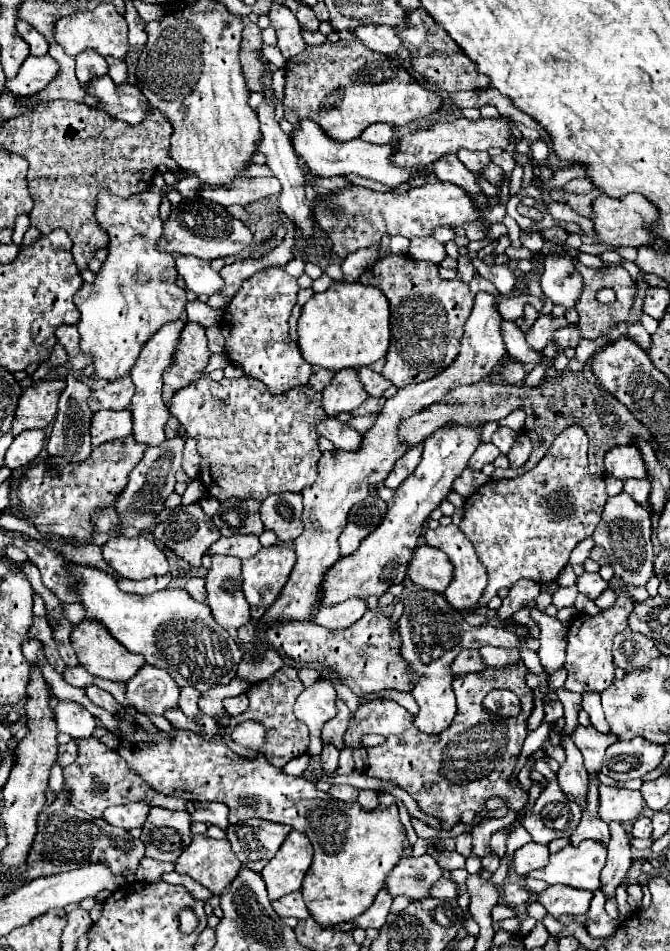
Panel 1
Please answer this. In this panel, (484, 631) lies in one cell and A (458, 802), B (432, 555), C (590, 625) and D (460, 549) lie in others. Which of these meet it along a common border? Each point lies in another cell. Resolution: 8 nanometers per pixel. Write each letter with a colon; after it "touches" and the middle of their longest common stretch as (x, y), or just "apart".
A: touches (445, 728)
B: touches (431, 590)
C: apart
D: touches (450, 604)

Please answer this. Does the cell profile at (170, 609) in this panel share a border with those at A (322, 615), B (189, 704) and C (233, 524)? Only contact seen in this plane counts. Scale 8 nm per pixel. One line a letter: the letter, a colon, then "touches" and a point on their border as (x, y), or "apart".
A: apart
B: touches (191, 687)
C: apart

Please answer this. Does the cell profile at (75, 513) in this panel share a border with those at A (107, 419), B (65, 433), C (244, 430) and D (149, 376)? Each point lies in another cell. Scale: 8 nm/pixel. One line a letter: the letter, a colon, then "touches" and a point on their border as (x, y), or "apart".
A: touches (102, 444)
B: touches (70, 462)
C: apart
D: touches (138, 441)

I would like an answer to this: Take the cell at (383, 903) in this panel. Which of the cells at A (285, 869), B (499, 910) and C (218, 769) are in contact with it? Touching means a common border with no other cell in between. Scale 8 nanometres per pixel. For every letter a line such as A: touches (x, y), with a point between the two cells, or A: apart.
A: apart
B: apart
C: touches (370, 905)

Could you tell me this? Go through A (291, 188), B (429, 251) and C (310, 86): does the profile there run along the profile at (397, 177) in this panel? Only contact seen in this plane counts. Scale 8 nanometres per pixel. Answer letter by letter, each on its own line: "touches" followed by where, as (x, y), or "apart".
A: touches (293, 148)
B: apart
C: touches (325, 130)

